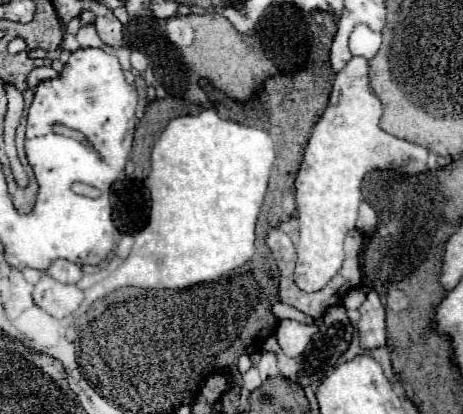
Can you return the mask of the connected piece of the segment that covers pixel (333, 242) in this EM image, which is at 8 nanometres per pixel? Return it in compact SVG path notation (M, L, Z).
M352 57L348 65L336 73L332 95L328 109L316 123L308 147L304 151L304 161L296 177L296 207L298 207L298 221L300 221L300 241L296 245L298 263L296 263L296 285L306 291L320 291L342 267L344 261L344 237L350 229L356 227L358 207L362 203L362 179L366 173L372 171L398 171L400 175L416 175L424 173L428 167L428 149L404 139L398 139L380 129L380 117L384 105L370 89L370 65L364 57Z

